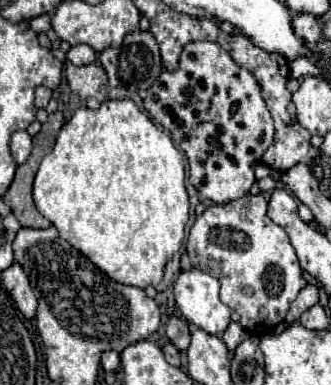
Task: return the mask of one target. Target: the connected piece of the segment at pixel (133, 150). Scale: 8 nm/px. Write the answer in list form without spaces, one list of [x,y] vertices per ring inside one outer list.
[[[109,99],[109,101],[101,103],[101,107],[95,109],[95,111],[85,109],[85,107],[77,109],[73,113],[71,121],[63,125],[63,129],[57,135],[53,151],[43,157],[43,161],[39,165],[39,171],[35,175],[33,201],[39,209],[39,213],[57,227],[59,235],[63,239],[67,239],[77,251],[87,255],[103,273],[107,273],[117,283],[135,285],[135,287],[145,289],[147,285],[157,285],[161,281],[165,263],[179,251],[183,235],[185,235],[183,229],[185,229],[185,223],[189,219],[189,199],[187,199],[187,191],[185,191],[185,161],[183,161],[183,155],[175,147],[169,133],[162,127],[155,125],[131,99]]]

